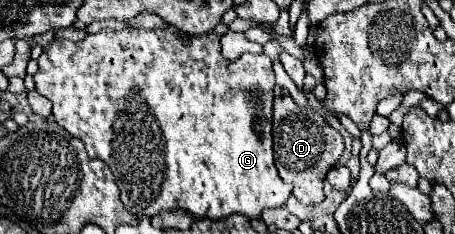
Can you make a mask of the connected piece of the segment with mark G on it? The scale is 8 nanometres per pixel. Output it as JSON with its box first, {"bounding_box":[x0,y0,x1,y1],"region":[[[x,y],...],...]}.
{"bounding_box":[34,28,292,218],"region":[[[124,28],[124,30],[102,30],[98,34],[90,34],[80,42],[72,40],[58,40],[54,38],[44,54],[40,56],[38,72],[34,74],[36,90],[46,96],[52,102],[52,114],[56,116],[56,122],[68,130],[72,136],[80,138],[86,146],[86,154],[90,158],[104,160],[114,180],[120,188],[122,202],[126,210],[130,210],[136,216],[156,216],[160,212],[170,210],[184,210],[192,214],[194,218],[224,218],[230,214],[244,214],[246,218],[260,218],[264,208],[276,208],[284,206],[288,196],[292,194],[292,186],[284,184],[278,176],[274,154],[272,154],[272,100],[274,100],[274,72],[272,72],[272,60],[266,54],[242,54],[238,60],[230,62],[222,58],[220,54],[220,38],[214,32],[208,32],[204,36],[194,36],[190,42],[180,40],[180,32],[176,28],[154,28],[154,30],[142,30],[142,28]]]}

